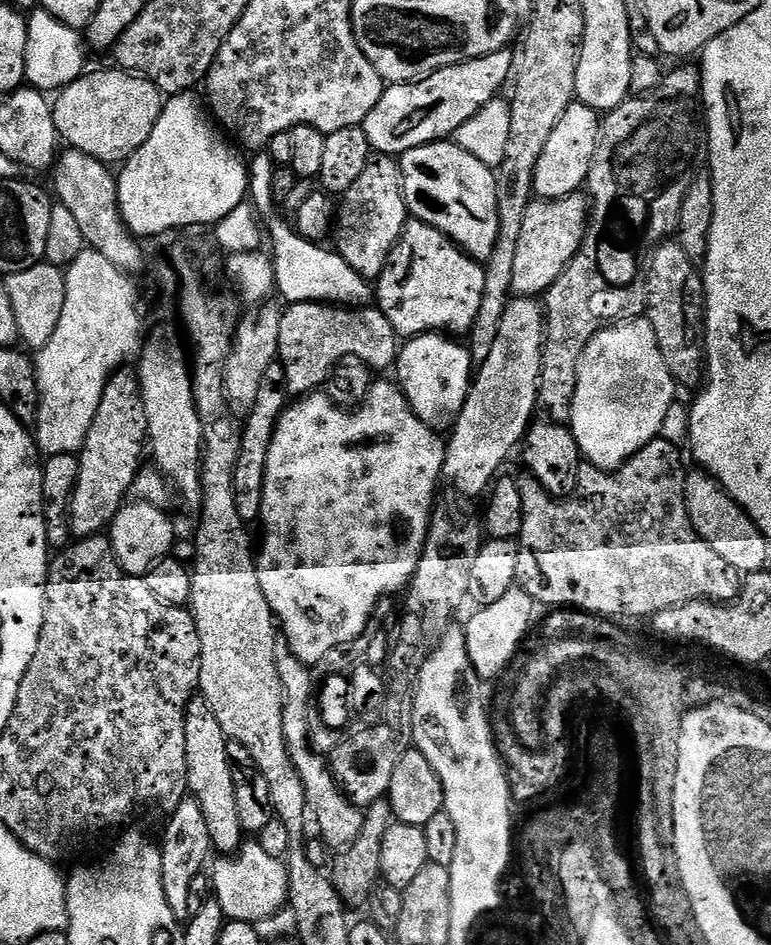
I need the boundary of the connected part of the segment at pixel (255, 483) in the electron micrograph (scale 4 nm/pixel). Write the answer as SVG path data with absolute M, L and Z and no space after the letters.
M278 362L271 364L266 370L262 382L258 385L254 406L246 414L246 423L243 425L242 450L238 454L238 462L234 466L234 502L238 506L238 518L242 518L242 522L246 526L252 526L252 523L255 525L259 521L270 442L280 421L280 415L284 413L284 409L288 407L289 403L286 370L282 370L282 366Z

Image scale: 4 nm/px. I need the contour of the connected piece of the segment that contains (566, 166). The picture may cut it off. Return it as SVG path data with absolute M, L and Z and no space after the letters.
M579 102L572 103L566 114L558 118L558 126L554 126L554 134L550 134L546 141L546 150L542 150L542 158L538 158L538 166L534 170L532 186L539 199L560 200L579 193L585 187L598 150L601 123L601 113Z

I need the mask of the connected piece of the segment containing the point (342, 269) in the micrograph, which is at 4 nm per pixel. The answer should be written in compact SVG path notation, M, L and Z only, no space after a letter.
M266 152L257 153L253 161L249 161L249 199L255 210L257 217L264 221L265 231L270 234L272 240L273 268L275 270L276 288L278 292L286 298L287 303L305 304L305 303L330 303L337 306L345 306L352 308L367 308L375 303L375 289L373 285L365 280L363 276L358 274L356 270L348 262L346 262L333 249L324 248L326 246L320 245L315 241L307 240L295 230L291 221L279 213L279 205L273 200L272 194L272 176L276 165L271 156Z

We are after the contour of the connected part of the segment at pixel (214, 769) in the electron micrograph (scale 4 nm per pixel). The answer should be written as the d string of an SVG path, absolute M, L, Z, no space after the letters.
M193 698L186 710L186 766L191 799L202 806L202 815L210 830L210 842L220 854L235 854L246 840L242 818L238 818L238 800L234 798L232 763L228 757L228 735L222 730L214 710L202 698Z

